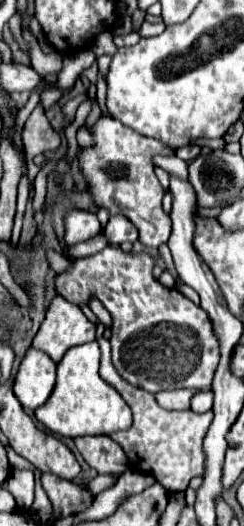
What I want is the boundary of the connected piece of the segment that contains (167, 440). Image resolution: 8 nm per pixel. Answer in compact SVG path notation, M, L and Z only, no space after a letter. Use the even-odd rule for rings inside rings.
M100 337L98 339L100 349L102 349L102 359L100 359L100 377L104 377L106 383L116 387L116 391L122 395L122 399L128 403L132 411L132 427L126 431L116 431L108 435L114 439L126 453L130 469L144 471L152 475L166 491L184 491L190 483L192 477L198 477L204 473L204 435L212 423L214 413L194 413L190 409L186 411L168 411L162 409L154 395L148 391L140 391L138 387L132 387L130 383L124 383L116 369L112 367L110 361L110 343Z

